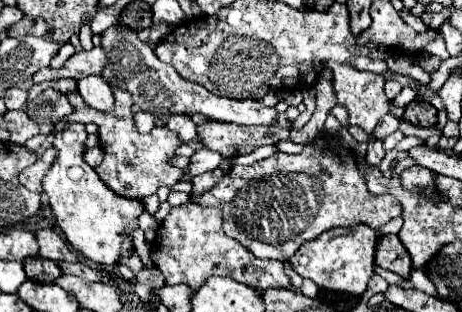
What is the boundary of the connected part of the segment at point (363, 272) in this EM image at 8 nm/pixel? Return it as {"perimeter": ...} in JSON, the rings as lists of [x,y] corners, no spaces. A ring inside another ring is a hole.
{"perimeter":[[[353,225],[349,227],[347,233],[343,233],[343,229],[329,229],[315,241],[303,243],[297,249],[297,253],[289,259],[289,263],[295,273],[299,273],[305,279],[311,279],[321,289],[361,295],[367,289],[369,279],[373,277],[375,247],[377,247],[375,231],[367,225]]]}

